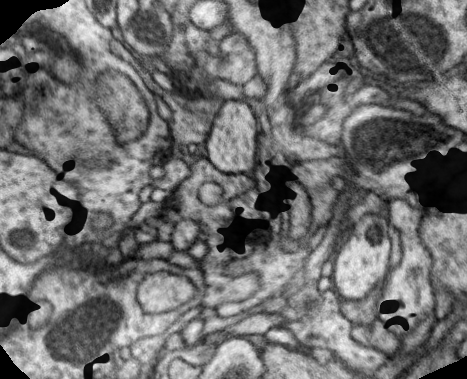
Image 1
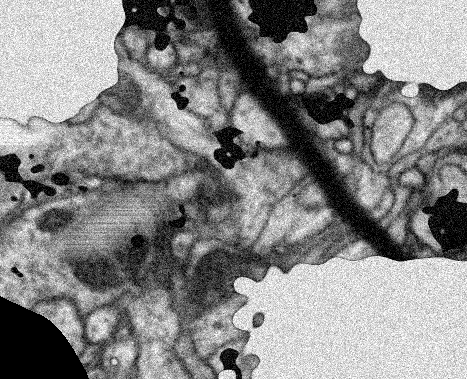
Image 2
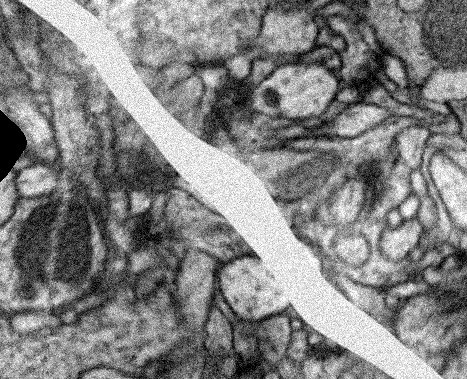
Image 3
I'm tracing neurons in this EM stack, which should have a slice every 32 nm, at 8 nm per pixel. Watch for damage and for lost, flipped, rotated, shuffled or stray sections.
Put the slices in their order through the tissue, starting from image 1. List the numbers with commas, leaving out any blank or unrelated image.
1, 2, 3

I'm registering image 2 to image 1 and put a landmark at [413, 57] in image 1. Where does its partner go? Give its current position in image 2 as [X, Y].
[121, 257]

